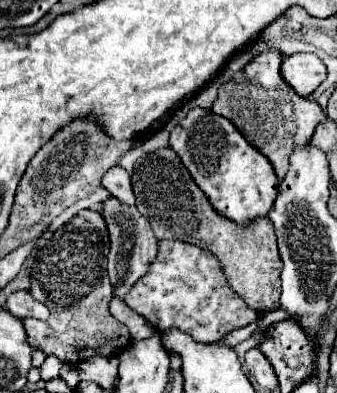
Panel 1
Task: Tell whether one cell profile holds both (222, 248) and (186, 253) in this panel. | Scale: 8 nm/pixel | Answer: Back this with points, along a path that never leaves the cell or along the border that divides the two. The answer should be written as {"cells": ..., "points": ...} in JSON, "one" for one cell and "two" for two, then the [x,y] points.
{"cells":"two","points":[[158,240],[171,239],[186,243],[192,242],[194,245],[215,254],[223,265],[223,270],[229,284],[243,299]]}

